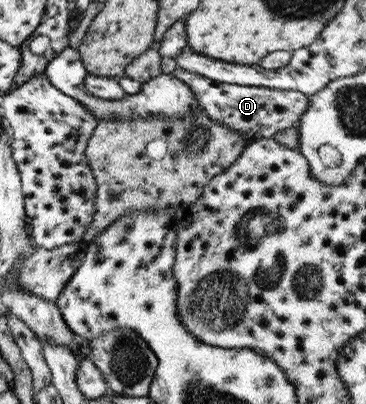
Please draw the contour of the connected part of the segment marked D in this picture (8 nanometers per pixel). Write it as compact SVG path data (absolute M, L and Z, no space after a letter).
M177 65L171 75L190 88L192 96L198 100L203 112L211 120L238 129L242 137L248 137L250 142L259 138L270 138L274 133L294 125L308 108L308 96L298 91L212 82L210 78L186 72Z

